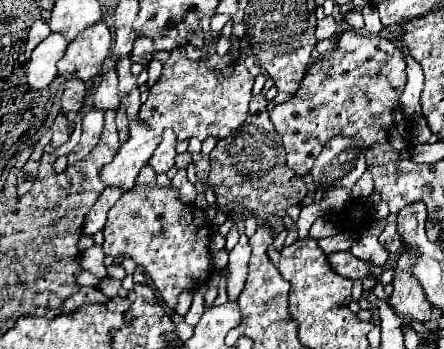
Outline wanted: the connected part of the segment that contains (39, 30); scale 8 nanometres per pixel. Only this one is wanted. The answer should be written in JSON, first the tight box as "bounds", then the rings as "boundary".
{"bounds":[26,21,52,57],"boundary":[[[36,21],[36,23],[30,27],[30,31],[28,31],[28,39],[26,39],[26,55],[30,57],[30,53],[38,47],[38,43],[42,43],[50,33],[52,33],[52,31],[50,31],[50,25],[48,25],[48,23]]]}

